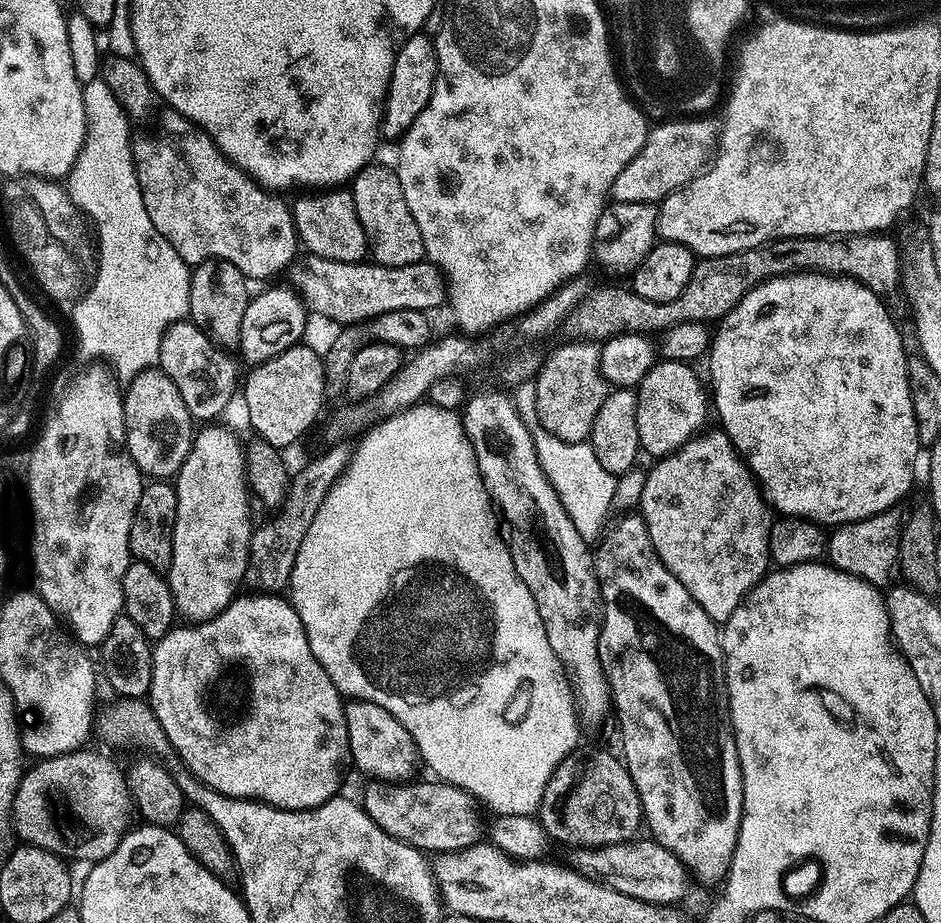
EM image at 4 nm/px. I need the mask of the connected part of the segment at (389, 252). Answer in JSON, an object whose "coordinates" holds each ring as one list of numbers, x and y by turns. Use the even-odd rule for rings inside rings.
{"coordinates":[[379,162,367,164,351,181,350,191,354,198,354,210,358,210,358,222,362,222,362,230,366,230,368,251,375,263,393,268,394,266,410,266,425,259,422,230,418,230,418,222,414,222,414,214,410,214,410,206,406,206,406,194,402,194,402,182,398,182,395,167]]}

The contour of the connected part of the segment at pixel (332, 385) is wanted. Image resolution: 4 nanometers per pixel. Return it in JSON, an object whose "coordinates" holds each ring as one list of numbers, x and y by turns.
{"coordinates":[[392,310,386,314,380,314,373,319,364,320,361,323,343,325,340,331,324,350,322,359,324,362,325,393,336,396,345,391,348,382,351,360,363,346,381,343,398,345,401,350,415,350,423,348,431,343,434,333,430,328,429,315,418,310]]}

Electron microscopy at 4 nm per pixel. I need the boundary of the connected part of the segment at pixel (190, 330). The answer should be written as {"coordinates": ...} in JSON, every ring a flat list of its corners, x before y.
{"coordinates":[[191,319,177,320,164,332,158,353,158,367,178,386,186,410,196,422,212,422,228,408,232,395,238,392,236,364,225,349,217,346,201,325,193,324]]}

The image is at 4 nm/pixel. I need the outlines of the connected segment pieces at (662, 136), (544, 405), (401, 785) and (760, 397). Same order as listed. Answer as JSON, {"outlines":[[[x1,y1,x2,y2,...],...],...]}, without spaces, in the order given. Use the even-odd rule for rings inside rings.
{"outlines":[[[673,118,649,127,642,150,638,150,638,154,626,162,626,170,614,178,611,199,615,202,656,204,700,175,718,144,717,121,715,124,712,120,700,119]],[[567,341,558,347,548,358,545,357,535,377,536,386,536,414,544,428,552,436,562,440,564,443,584,442,590,435,593,420,598,408,608,396,609,385,600,372,600,349,593,341]],[[427,778,421,784,417,782,389,782,386,780,369,779,364,788,362,807,364,813,386,834,420,849,425,854,441,852,457,852,479,841,482,828,479,801,466,790,453,784,445,784,435,778]],[[794,271,784,276,769,276,760,284,754,287,738,301,734,307,726,313,724,319,719,321,714,328,714,337,710,342,710,351,707,353,708,372,712,375,712,388,710,384,710,400,714,405,714,416,720,419,719,427,730,438,736,451,744,458,748,469,756,477,765,499,777,513,784,516,801,516,804,520,813,520,814,523,821,526,839,526,841,524,853,524,859,520,870,518,874,514,882,514,897,507,896,503,907,494,912,488,912,475,916,472,916,455,922,451,922,445,918,438,918,426,914,418,914,406,910,402,910,382,908,381,908,361,909,353,904,353,904,340,900,337,900,332,896,329,896,324,892,321,892,316,888,313,888,308,883,304,881,293,870,290,859,280,854,280,850,276,829,276,827,272,802,272]]]}

